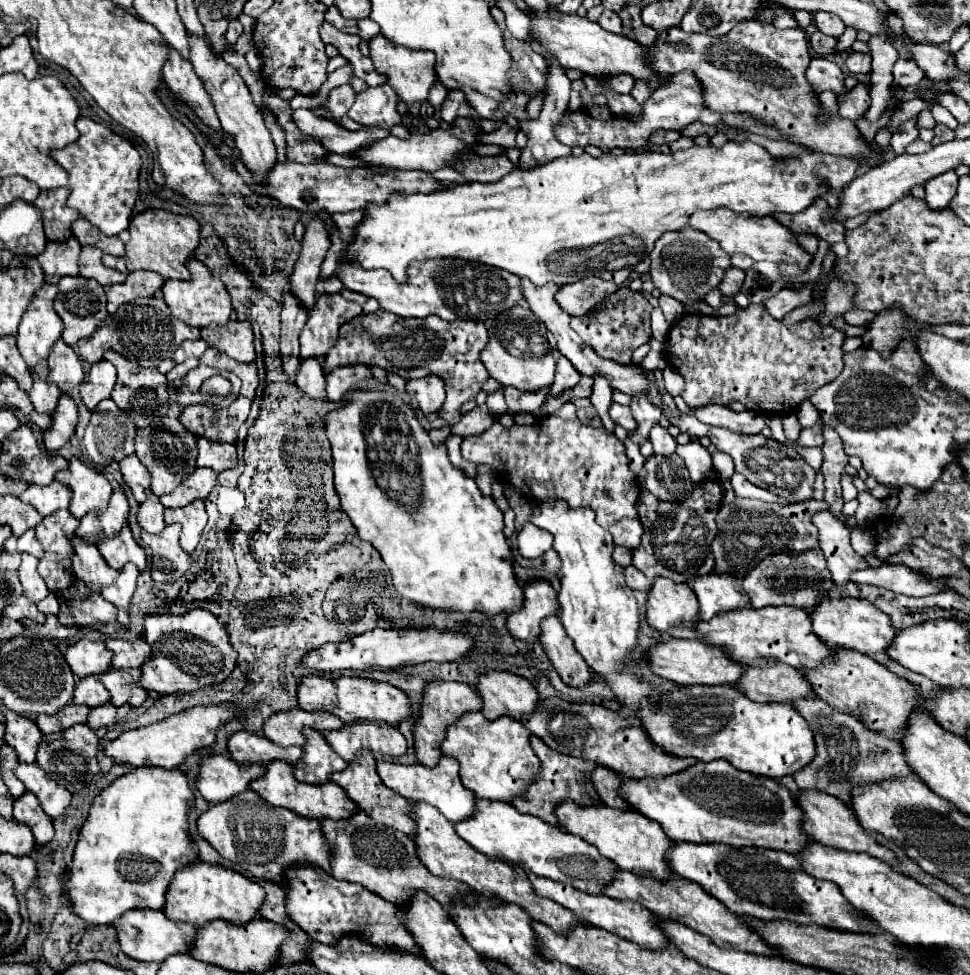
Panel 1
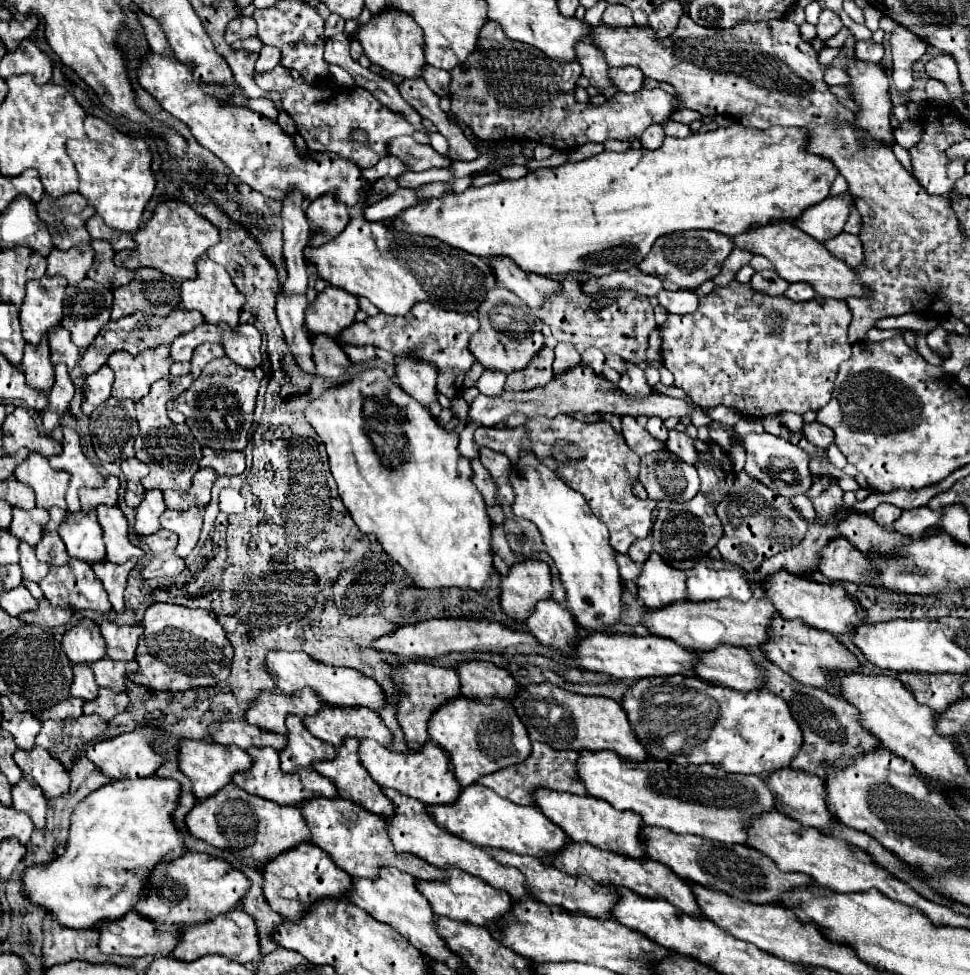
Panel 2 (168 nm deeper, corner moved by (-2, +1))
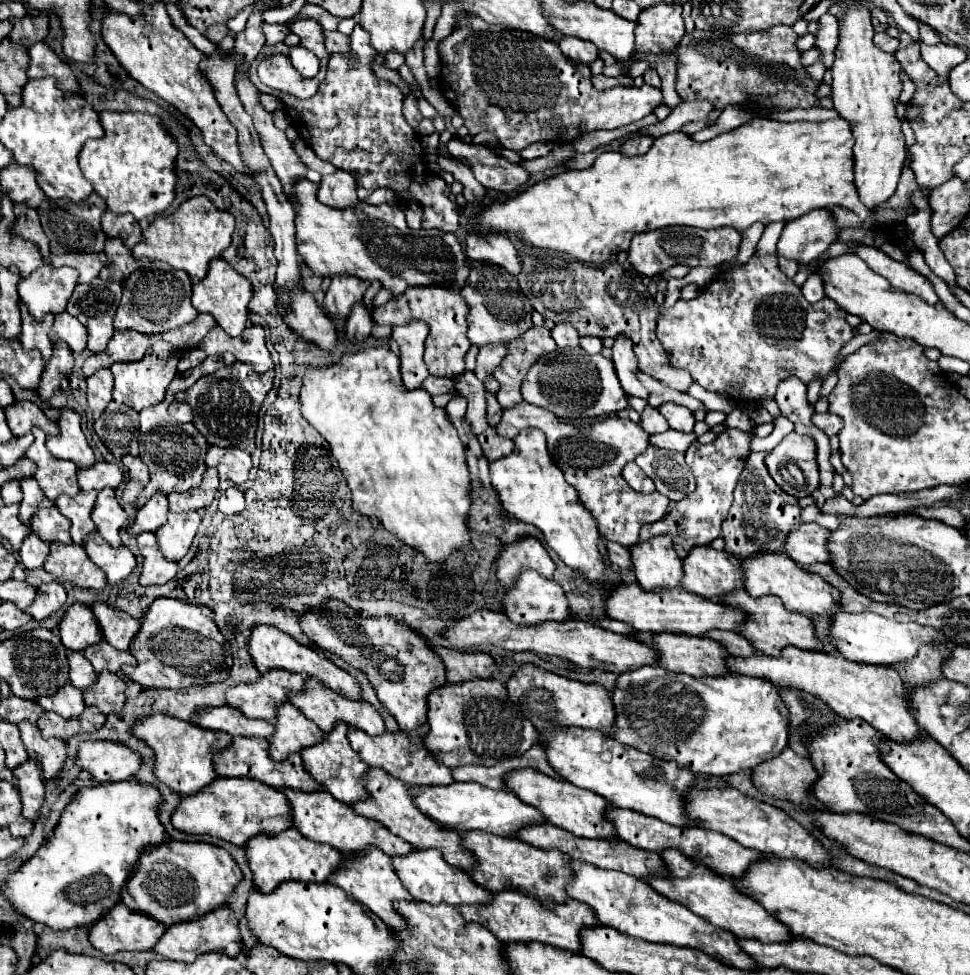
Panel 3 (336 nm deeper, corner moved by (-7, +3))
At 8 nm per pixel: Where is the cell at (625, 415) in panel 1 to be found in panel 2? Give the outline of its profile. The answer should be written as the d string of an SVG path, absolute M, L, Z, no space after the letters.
M623 415L623 417L621 417L621 423L623 423L623 431L621 431L621 433L623 433L627 445L629 445L639 457L645 457L645 455L649 455L649 453L653 453L653 451L657 451L657 449L663 447L663 443L657 441L655 437L651 437L649 431L643 429L643 427L637 423L635 417Z

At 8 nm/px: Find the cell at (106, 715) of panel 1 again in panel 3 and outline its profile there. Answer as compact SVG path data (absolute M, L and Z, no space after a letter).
M98 673L98 681L90 689L84 689L84 703L98 707L104 715L118 713L126 703L124 689L126 683L118 675Z

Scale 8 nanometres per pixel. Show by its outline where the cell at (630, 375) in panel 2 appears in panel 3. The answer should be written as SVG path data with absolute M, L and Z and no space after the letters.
M616 337L612 351L614 351L612 361L614 361L614 367L616 367L616 373L618 373L618 379L620 379L620 383L622 383L624 393L626 393L626 395L640 397L640 399L646 401L646 399L648 399L648 391L646 391L646 389L642 387L642 383L636 379L638 361L636 361L636 357L634 357L630 337Z

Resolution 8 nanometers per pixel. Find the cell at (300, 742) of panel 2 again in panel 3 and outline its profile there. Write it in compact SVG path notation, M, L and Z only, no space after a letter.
M292 703L278 705L274 737L268 739L268 751L274 761L284 761L288 753L296 753L304 747L322 743L324 733L308 721Z

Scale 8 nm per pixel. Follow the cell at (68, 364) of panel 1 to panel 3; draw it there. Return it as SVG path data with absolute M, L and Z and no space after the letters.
M62 311L54 317L54 325L50 329L50 341L66 341L74 353L82 353L86 349L86 327L76 321L68 311Z

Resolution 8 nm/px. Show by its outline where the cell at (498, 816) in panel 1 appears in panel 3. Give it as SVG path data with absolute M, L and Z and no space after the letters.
M474 781L470 783L450 783L444 787L422 787L422 789L410 789L414 797L414 805L422 809L430 819L438 821L444 827L450 827L454 831L470 831L470 829L480 829L486 833L494 835L508 835L514 837L518 829L532 825L532 823L542 823L546 821L544 815L522 803L514 793L506 789L486 789L484 785L478 785Z

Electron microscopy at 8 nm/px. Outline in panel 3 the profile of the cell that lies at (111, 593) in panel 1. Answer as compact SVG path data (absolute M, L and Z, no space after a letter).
M98 533L86 537L82 547L88 553L90 561L96 563L106 573L110 585L116 585L122 579L126 579L130 571L136 567L136 557L128 551L128 547L114 549L112 545L106 545L106 541L98 537Z

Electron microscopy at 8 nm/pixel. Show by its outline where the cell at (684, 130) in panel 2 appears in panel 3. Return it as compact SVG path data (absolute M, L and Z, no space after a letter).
M668 55L668 57L662 57L660 63L656 65L656 71L662 79L662 93L666 101L664 103L672 109L682 102L674 87L676 85L676 63L678 63L678 57Z

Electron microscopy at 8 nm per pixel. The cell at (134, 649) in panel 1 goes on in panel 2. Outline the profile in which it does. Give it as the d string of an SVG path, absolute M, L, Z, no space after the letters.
M109 621L101 623L101 633L107 641L107 655L113 661L133 661L137 651L137 641L143 635L141 625L115 625Z

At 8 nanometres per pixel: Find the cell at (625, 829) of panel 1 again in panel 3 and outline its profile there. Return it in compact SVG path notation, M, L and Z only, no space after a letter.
M520 769L518 773L510 773L510 777L506 777L506 785L510 785L510 791L520 801L536 807L546 817L546 821L550 821L560 829L566 829L578 837L588 837L588 839L616 839L614 827L606 819L610 803L600 795L594 795L592 791L584 791L568 781L546 777L536 769Z

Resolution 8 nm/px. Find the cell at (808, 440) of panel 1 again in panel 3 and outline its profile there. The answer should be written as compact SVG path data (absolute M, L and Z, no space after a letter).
M814 413L812 415L812 423L820 431L824 431L828 437L838 435L840 429L842 429L842 419L838 415L834 415L834 413Z

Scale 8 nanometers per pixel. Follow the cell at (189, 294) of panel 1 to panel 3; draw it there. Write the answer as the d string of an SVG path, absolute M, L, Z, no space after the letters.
M214 259L210 263L208 275L192 285L192 305L202 313L210 313L230 337L236 337L246 329L250 297L252 297L250 281L236 273L236 269L232 269L232 265L226 263L224 259Z

